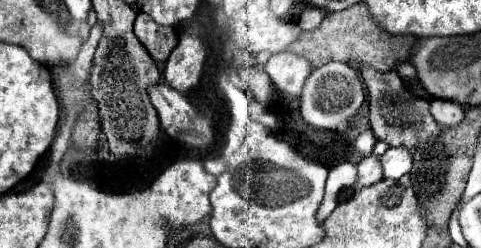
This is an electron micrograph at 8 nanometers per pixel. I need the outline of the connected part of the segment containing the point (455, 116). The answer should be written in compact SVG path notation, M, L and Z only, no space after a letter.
M434 99L430 103L430 113L436 119L436 123L442 125L442 129L456 127L464 119L464 107L458 103L444 101L444 99Z

